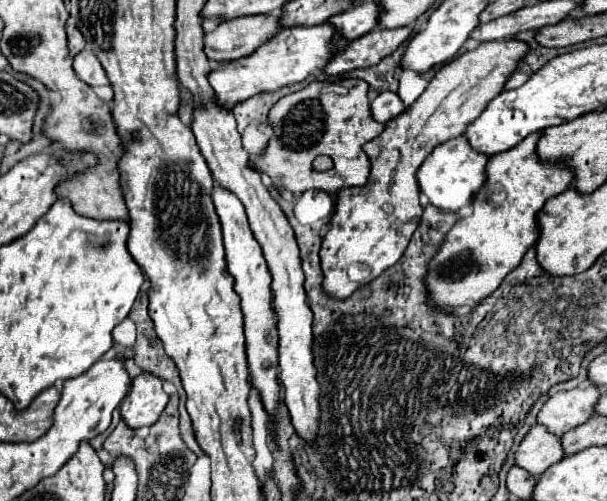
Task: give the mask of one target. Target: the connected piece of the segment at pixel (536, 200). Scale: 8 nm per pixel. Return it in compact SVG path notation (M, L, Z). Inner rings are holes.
M532 134L512 150L496 154L486 166L486 184L478 190L472 202L472 214L460 218L446 234L446 242L428 262L424 276L428 306L458 314L460 308L474 310L488 298L502 280L522 262L524 254L538 240L536 214L548 198L570 188L574 174L564 166L542 164L536 156L536 142L540 134Z

